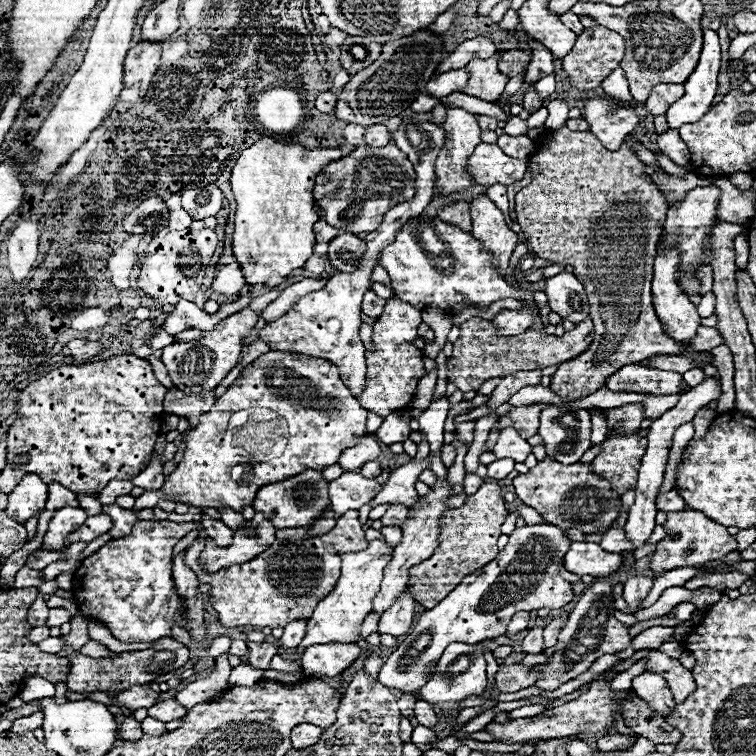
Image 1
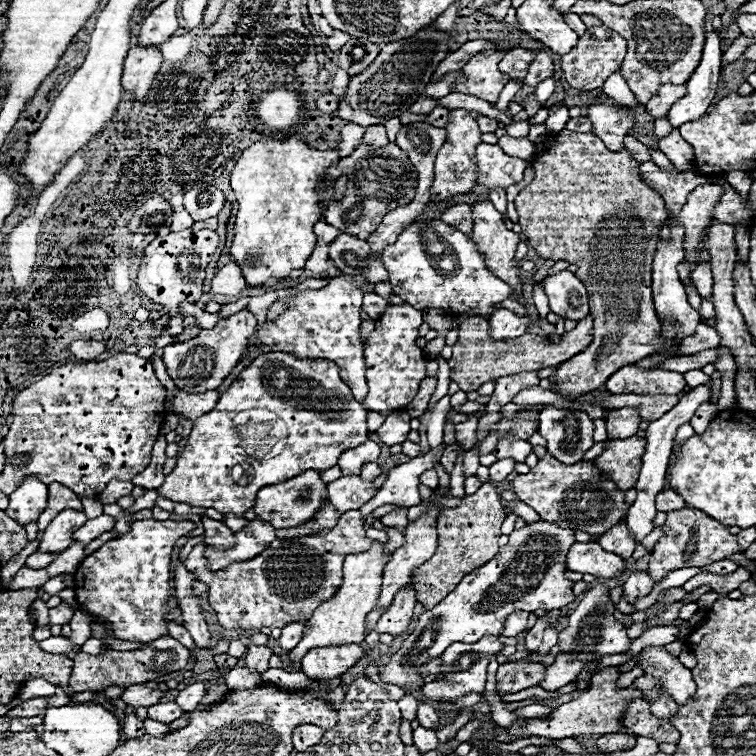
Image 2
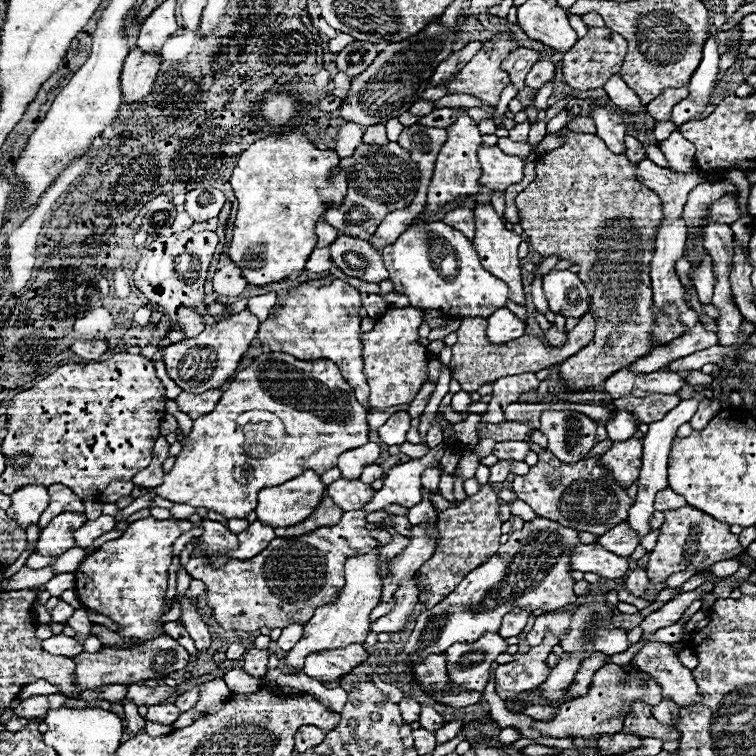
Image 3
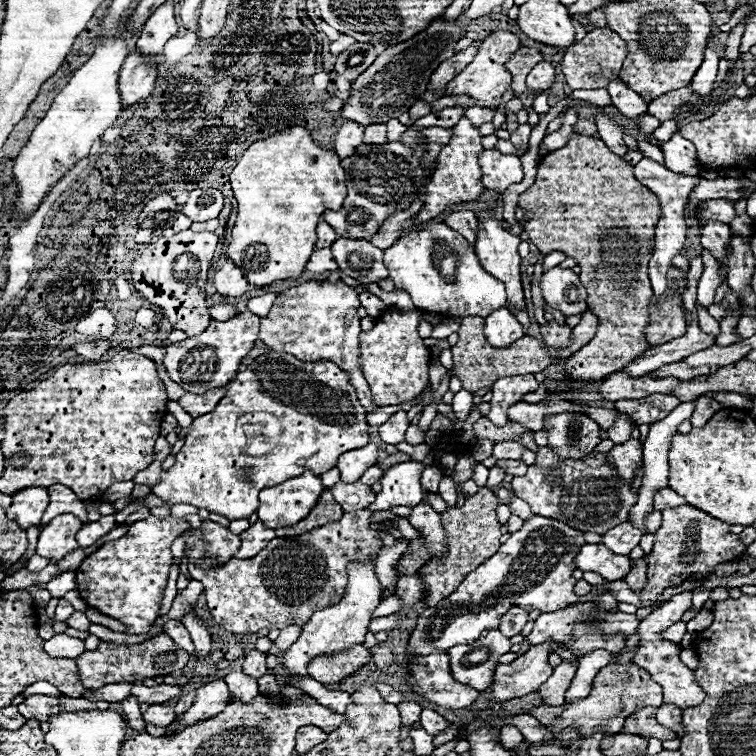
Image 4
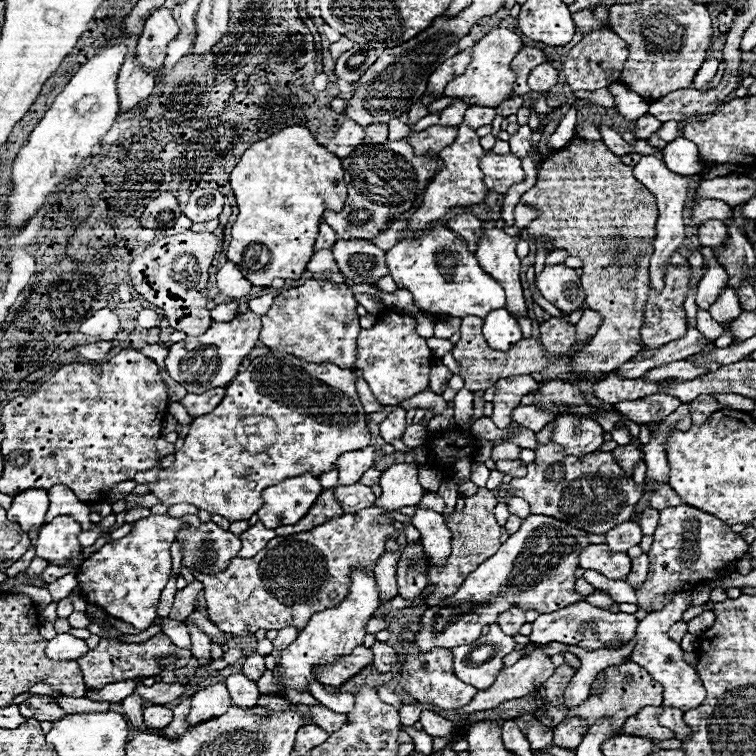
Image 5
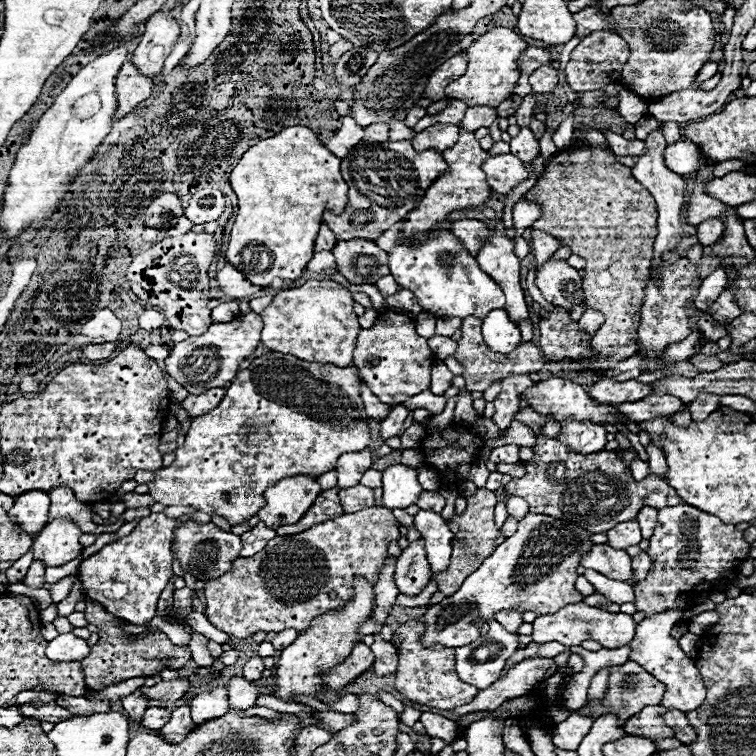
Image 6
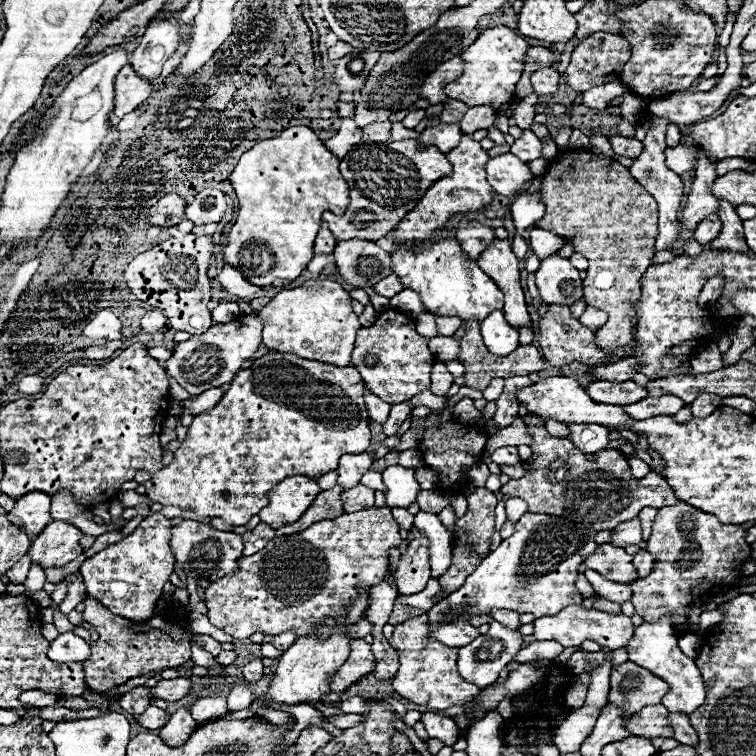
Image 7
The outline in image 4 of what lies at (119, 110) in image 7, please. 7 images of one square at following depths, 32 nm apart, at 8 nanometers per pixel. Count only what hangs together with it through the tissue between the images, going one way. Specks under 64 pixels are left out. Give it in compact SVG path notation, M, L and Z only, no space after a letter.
M138 50L128 54L118 78L122 104L132 106L142 98L150 96L150 92L154 90L156 74L158 74L158 66L150 64Z

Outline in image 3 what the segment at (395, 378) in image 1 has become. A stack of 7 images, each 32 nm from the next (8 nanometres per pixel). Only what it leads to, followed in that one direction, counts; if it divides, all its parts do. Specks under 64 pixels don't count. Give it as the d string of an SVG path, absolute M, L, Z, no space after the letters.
M388 308L374 330L362 334L364 342L364 374L370 386L368 408L384 410L398 404L410 404L420 386L428 378L428 352L418 344L418 328L422 324L422 312L416 308Z

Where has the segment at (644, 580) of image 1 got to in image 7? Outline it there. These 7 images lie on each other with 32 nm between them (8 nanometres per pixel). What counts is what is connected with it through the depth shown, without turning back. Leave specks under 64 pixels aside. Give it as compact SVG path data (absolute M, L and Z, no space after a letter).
M640 550L640 552L634 556L632 564L634 564L636 572L638 572L638 578L644 578L644 576L652 570L652 562L654 562L654 558L652 558L646 550Z

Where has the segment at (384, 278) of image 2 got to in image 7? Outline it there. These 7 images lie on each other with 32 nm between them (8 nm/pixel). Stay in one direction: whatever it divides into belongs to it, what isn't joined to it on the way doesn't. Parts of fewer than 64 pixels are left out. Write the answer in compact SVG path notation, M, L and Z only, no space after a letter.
M370 240L336 242L334 258L340 276L352 286L374 286L390 274L390 254Z

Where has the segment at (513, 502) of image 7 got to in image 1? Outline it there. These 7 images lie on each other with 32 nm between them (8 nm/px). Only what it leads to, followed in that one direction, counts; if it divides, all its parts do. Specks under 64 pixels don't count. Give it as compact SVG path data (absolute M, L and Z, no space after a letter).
M522 504L522 506L518 506L518 514L524 518L524 522L528 524L528 526L534 526L534 524L544 524L544 518L534 510L534 508L530 508L530 506L526 506L526 504Z

